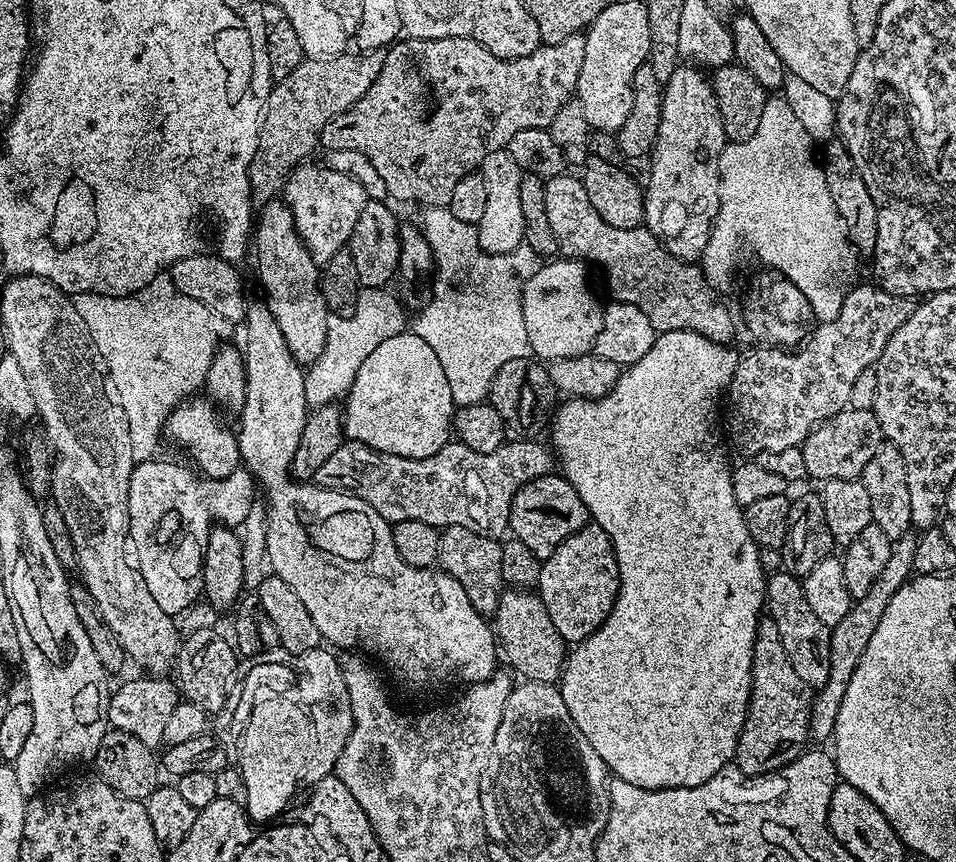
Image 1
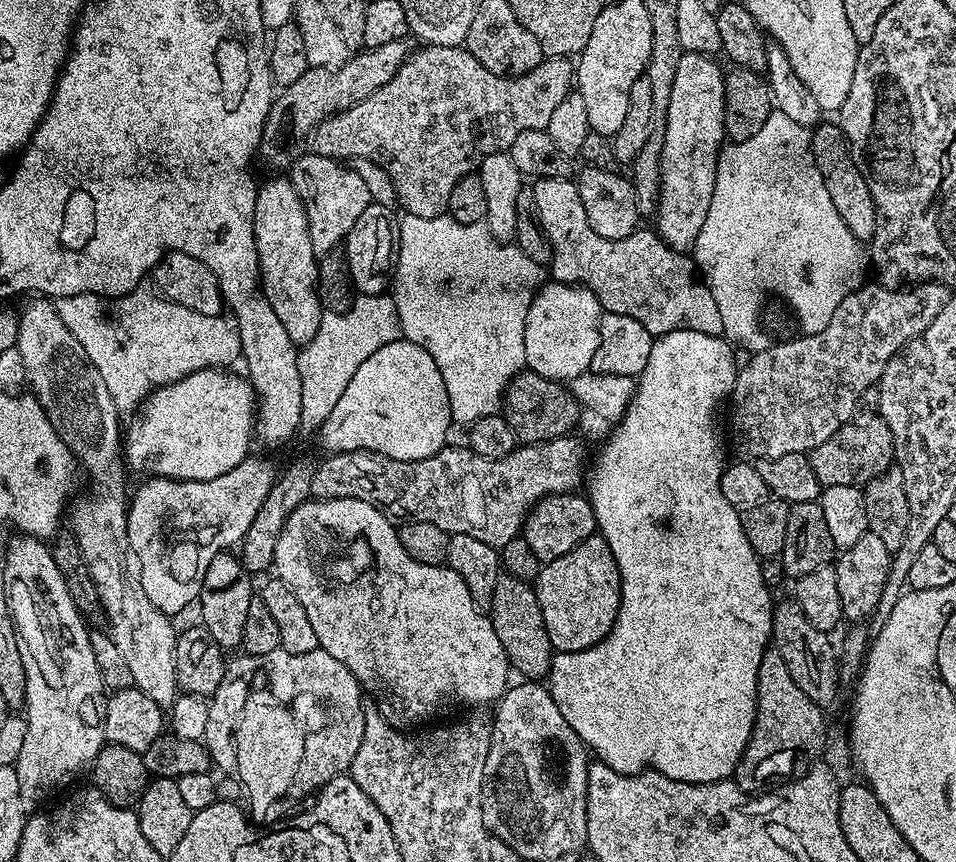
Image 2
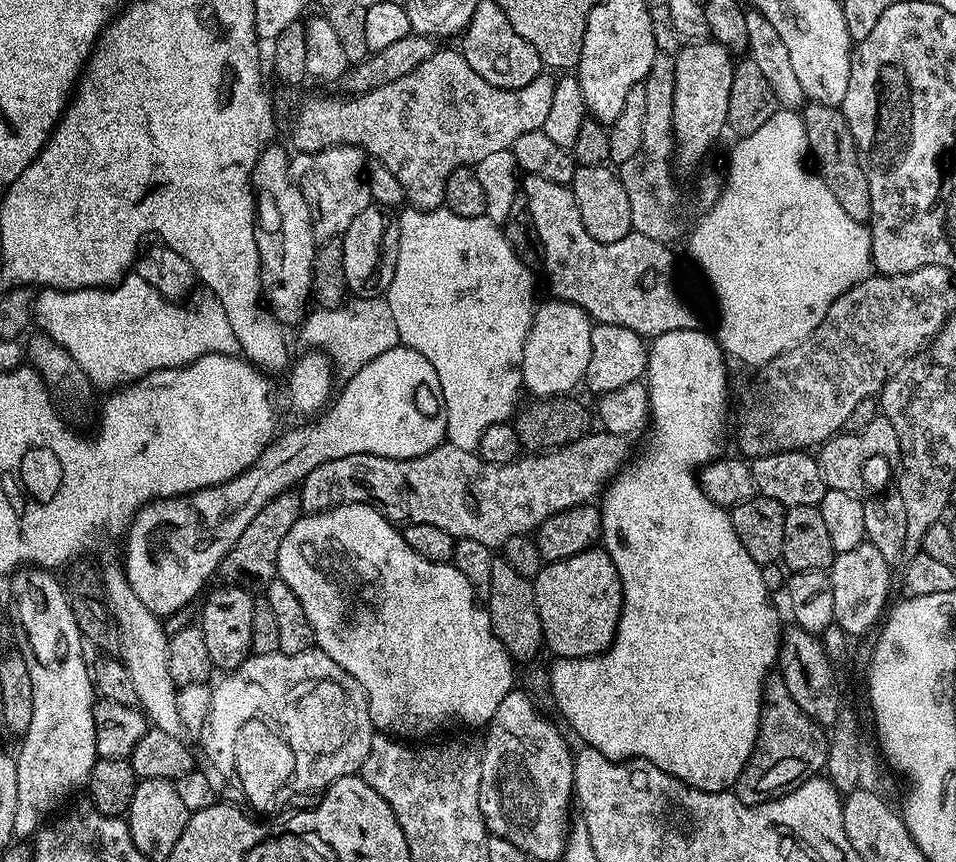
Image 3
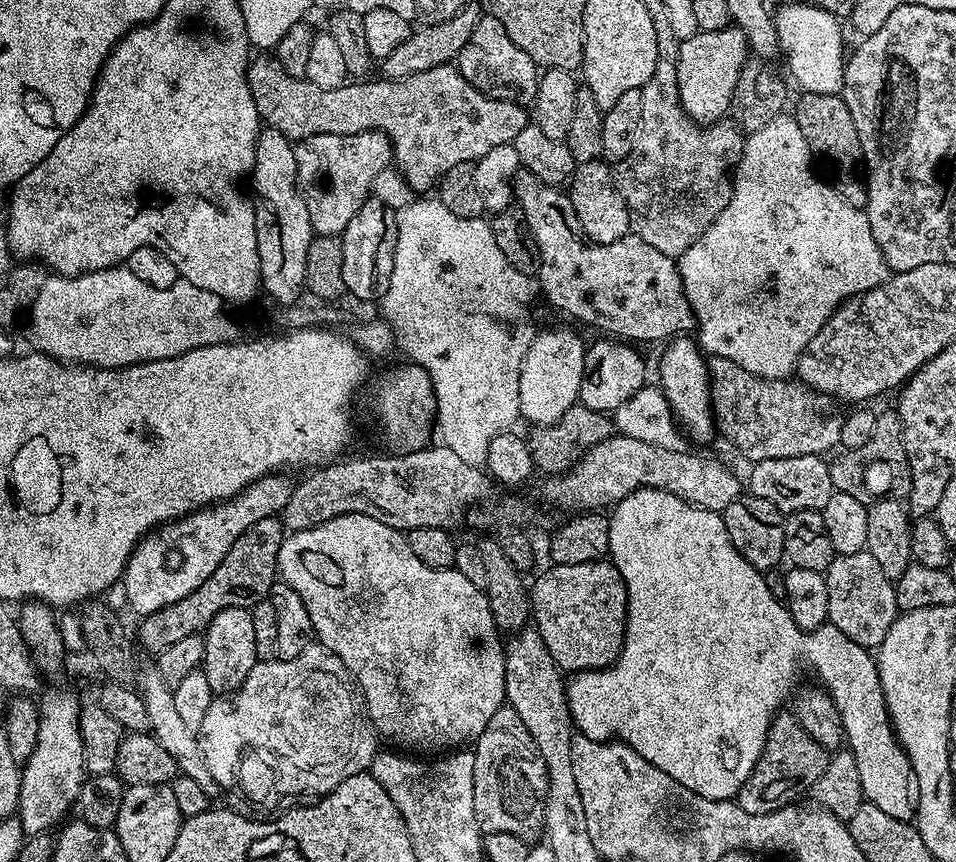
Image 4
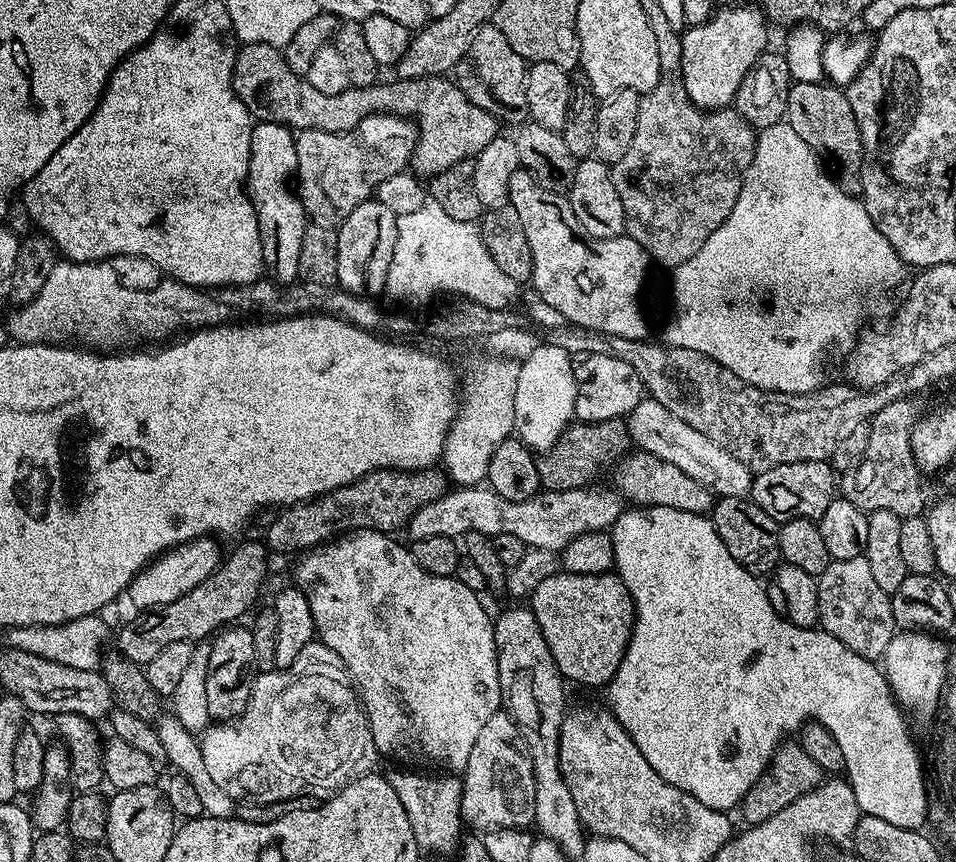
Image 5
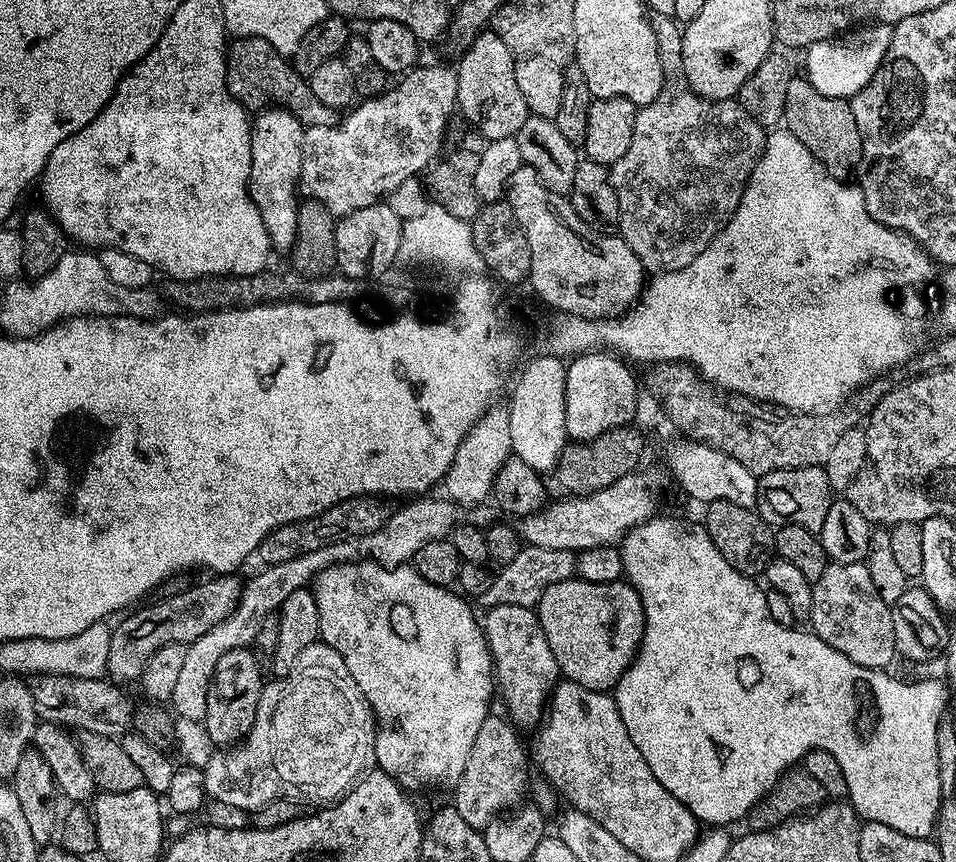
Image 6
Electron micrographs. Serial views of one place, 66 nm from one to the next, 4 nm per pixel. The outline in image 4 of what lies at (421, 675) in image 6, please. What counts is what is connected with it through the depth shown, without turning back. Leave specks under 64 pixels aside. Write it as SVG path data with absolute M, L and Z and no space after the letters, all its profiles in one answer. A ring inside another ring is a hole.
M361 512L342 514L338 518L330 518L313 528L285 535L282 546L278 550L276 570L279 579L290 586L290 590L298 590L298 598L306 605L310 614L310 622L315 639L329 652L336 655L352 675L353 681L362 697L366 709L368 723L372 725L375 735L381 741L389 740L389 745L400 750L411 750L416 754L428 754L431 748L440 750L456 750L475 742L482 730L486 730L486 722L494 718L496 711L505 707L504 691L506 690L506 662L504 661L504 644L485 593L474 582L469 582L456 567L431 568L421 562L410 550L407 535L401 529L392 527L378 516L367 516Z

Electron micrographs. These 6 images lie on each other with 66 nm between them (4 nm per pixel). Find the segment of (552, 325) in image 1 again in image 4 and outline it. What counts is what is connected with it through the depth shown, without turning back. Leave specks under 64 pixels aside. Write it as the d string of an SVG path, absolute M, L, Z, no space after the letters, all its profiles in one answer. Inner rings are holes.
M548 328L545 332L537 331L532 337L530 346L526 350L526 358L522 362L522 370L520 371L520 381L518 382L518 398L520 399L520 414L521 417L526 421L529 420L529 425L532 426L543 426L546 424L556 424L558 418L562 418L562 414L566 414L566 410L570 410L572 405L577 403L580 394L580 379L584 373L584 354L586 351L585 341L580 341L574 333L568 328Z

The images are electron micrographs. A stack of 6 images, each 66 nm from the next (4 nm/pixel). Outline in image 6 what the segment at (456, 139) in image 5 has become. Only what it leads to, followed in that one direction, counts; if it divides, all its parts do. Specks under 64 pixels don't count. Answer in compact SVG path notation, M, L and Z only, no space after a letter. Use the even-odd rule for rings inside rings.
M238 36L229 43L226 58L226 86L245 110L263 110L269 105L285 108L305 126L330 126L337 123L337 109L314 98L307 79L299 76L291 63L266 42L266 38Z

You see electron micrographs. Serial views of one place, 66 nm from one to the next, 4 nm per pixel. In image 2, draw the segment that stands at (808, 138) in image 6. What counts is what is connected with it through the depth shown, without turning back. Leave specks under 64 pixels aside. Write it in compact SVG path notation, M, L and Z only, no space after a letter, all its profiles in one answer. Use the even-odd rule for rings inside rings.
M820 122L811 129L812 157L818 166L818 174L822 174L822 182L826 182L826 190L830 190L830 202L834 202L834 210L846 222L850 234L854 234L861 242L871 241L876 229L876 207L874 198L870 198L870 186L866 186L866 178L858 170L848 145L846 134L839 123L825 124Z

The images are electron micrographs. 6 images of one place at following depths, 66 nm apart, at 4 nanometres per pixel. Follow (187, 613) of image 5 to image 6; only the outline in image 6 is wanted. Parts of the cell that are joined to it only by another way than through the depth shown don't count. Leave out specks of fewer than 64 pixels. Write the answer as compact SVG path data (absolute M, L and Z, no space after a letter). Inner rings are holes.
M216 574L208 578L212 580L204 580L185 592L176 592L165 600L156 600L153 604L145 603L140 606L145 608L137 607L133 616L125 615L125 620L112 628L107 675L120 686L128 686L131 680L132 683L139 681L146 662L150 662L150 658L158 654L162 646L193 644L198 638L202 638L202 634L206 634L206 630L218 626L222 618L230 618L240 601L240 578L236 574Z

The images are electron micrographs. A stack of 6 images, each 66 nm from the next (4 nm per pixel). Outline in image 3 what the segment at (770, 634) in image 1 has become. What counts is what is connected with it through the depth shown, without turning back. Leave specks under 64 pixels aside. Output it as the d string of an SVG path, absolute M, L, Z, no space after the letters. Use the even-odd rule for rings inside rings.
M778 674L769 675L764 685L764 705L760 711L756 745L734 785L736 797L743 804L765 804L767 800L775 800L777 796L791 792L812 776L823 773L828 762L828 737L829 733L821 725L814 723L798 706L798 702L794 702L790 690L786 690L784 679Z

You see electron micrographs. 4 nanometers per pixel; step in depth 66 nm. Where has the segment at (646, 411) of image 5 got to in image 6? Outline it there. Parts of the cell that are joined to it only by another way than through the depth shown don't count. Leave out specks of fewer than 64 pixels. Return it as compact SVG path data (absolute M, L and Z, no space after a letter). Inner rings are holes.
M676 438L668 448L668 466L676 475L678 483L684 487L688 496L696 500L711 502L725 500L734 502L734 506L756 507L757 477L742 462L730 458L730 454L722 454L722 450L714 450L709 444L700 444L697 440Z

